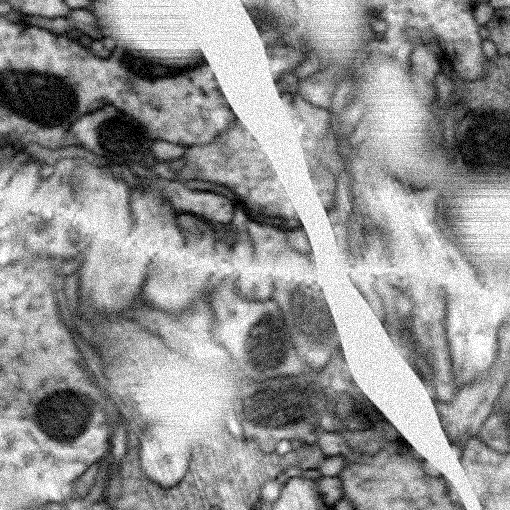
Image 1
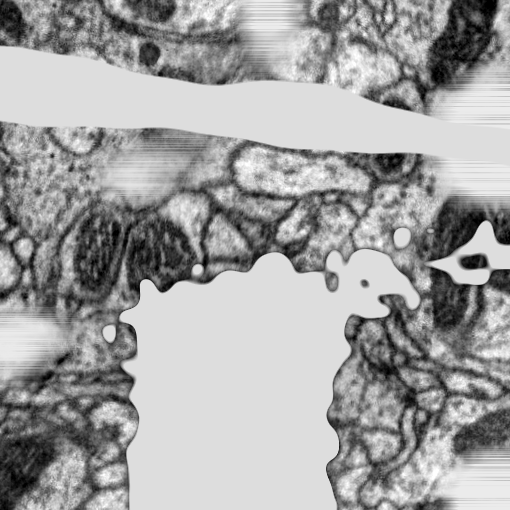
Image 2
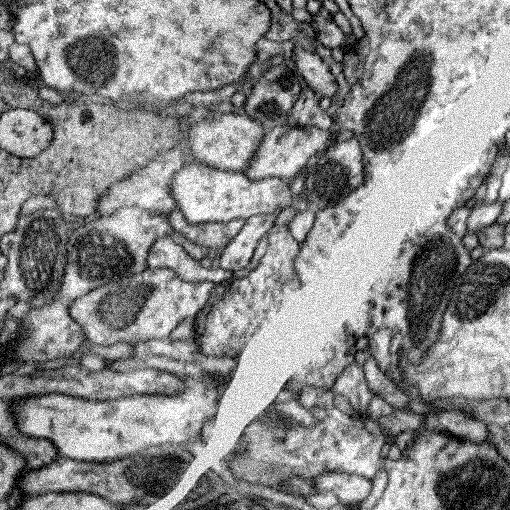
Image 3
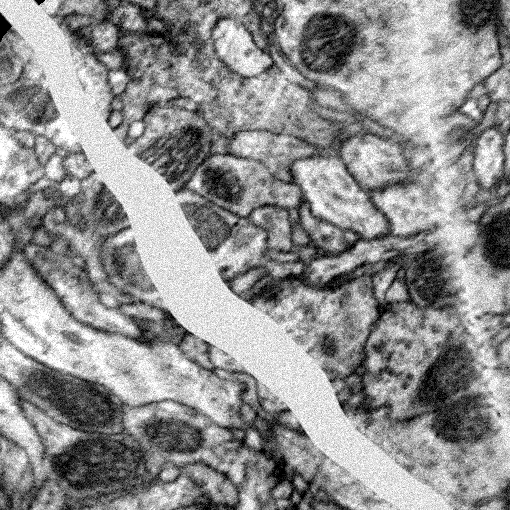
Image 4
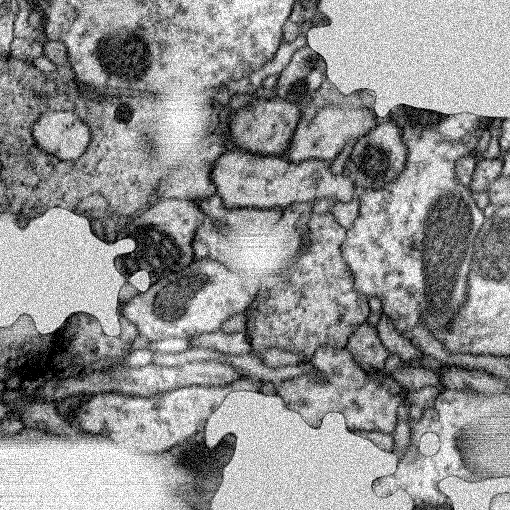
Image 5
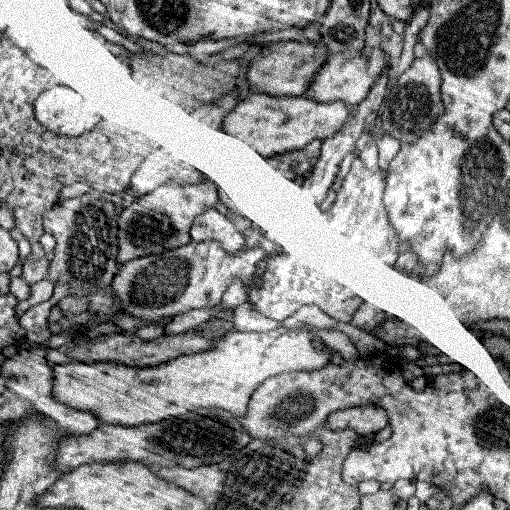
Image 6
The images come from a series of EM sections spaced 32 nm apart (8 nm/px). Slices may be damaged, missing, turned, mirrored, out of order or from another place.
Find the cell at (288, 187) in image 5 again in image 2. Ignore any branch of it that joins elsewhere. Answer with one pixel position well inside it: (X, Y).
(284, 173)

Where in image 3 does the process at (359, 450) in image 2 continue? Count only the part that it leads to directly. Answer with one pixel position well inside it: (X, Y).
(320, 501)

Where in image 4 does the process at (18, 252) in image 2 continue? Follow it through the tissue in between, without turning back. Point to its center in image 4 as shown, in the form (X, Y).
(118, 79)

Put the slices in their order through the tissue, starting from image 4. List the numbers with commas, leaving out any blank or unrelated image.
4, 6, 1, 3, 5, 2

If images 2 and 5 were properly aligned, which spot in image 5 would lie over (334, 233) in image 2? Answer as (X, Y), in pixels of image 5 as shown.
(320, 248)

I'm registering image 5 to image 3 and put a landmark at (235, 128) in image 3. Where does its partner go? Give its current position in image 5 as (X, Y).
(268, 113)

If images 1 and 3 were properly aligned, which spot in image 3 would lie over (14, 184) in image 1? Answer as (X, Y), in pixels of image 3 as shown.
(327, 76)

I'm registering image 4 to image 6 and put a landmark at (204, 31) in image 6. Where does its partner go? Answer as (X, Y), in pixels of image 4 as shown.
(341, 88)

